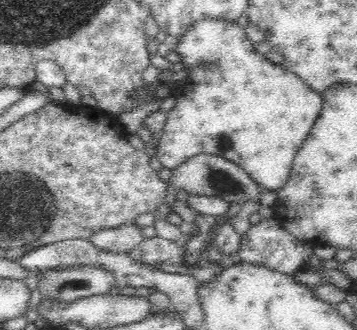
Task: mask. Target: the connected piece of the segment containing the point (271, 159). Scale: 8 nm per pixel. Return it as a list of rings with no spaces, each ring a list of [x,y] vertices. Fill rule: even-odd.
[[[204,19],[199,23],[194,23],[191,29],[188,29],[180,38],[173,50],[178,54],[179,61],[182,62],[184,68],[187,70],[187,77],[178,83],[175,87],[175,92],[178,92],[176,97],[177,103],[174,107],[168,108],[167,119],[163,128],[160,140],[156,142],[155,146],[155,161],[159,161],[163,166],[163,171],[172,171],[174,168],[180,166],[184,160],[196,156],[196,154],[209,154],[210,156],[222,156],[226,160],[231,160],[234,164],[243,168],[249,176],[254,179],[254,182],[261,188],[262,191],[280,190],[288,180],[290,168],[292,168],[292,160],[296,156],[296,152],[300,150],[300,146],[306,141],[306,136],[310,134],[312,125],[316,122],[318,115],[322,108],[321,93],[312,90],[297,74],[290,72],[284,65],[277,65],[267,60],[264,55],[254,48],[254,43],[246,37],[244,29],[238,25],[237,22],[230,22],[224,19]],[[191,89],[194,93],[187,94]]]

